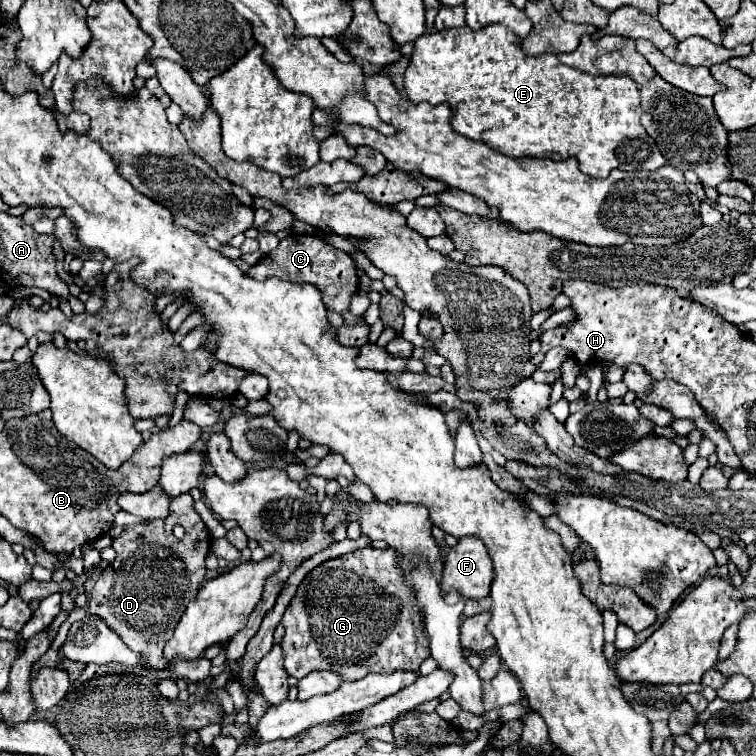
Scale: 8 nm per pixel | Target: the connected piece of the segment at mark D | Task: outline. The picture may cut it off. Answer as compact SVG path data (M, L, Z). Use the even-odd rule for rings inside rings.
M189 492L173 498L173 506L169 512L169 518L163 520L149 520L145 526L125 526L125 532L113 540L113 548L117 550L117 558L101 572L101 578L95 582L89 598L89 612L105 618L109 626L121 636L121 640L141 658L147 662L151 670L165 670L167 662L163 658L163 648L167 640L173 636L173 630L185 612L185 606L191 602L191 598L197 594L205 580L205 558L211 548L211 534L201 520L201 516L193 508L193 498ZM173 526L183 526L185 536L183 540L177 540L173 536Z

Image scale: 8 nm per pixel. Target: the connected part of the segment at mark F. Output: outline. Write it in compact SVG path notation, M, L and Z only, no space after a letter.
M465 536L449 550L443 566L443 590L459 590L463 598L487 598L493 582L493 562L481 538Z

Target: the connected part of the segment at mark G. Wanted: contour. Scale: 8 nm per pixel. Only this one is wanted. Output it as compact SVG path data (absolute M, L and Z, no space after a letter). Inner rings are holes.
M367 546L363 550L327 560L303 578L283 616L283 650L285 670L289 676L299 680L313 670L329 670L339 674L339 678L345 682L365 678L367 674L389 674L401 668L419 670L421 662L429 658L429 640L425 636L425 624L415 600L415 592L405 584L405 574L401 574L401 558L403 556L393 548L375 550Z

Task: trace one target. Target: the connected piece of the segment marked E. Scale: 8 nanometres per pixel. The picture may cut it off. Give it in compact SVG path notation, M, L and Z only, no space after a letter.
M489 24L479 32L469 26L431 32L415 40L411 64L405 72L405 92L411 102L451 104L453 128L471 138L483 140L507 156L535 158L577 158L581 172L605 178L611 170L659 170L665 160L655 140L641 126L641 94L629 76L593 76L565 66L555 54L527 56L521 40L503 24Z

